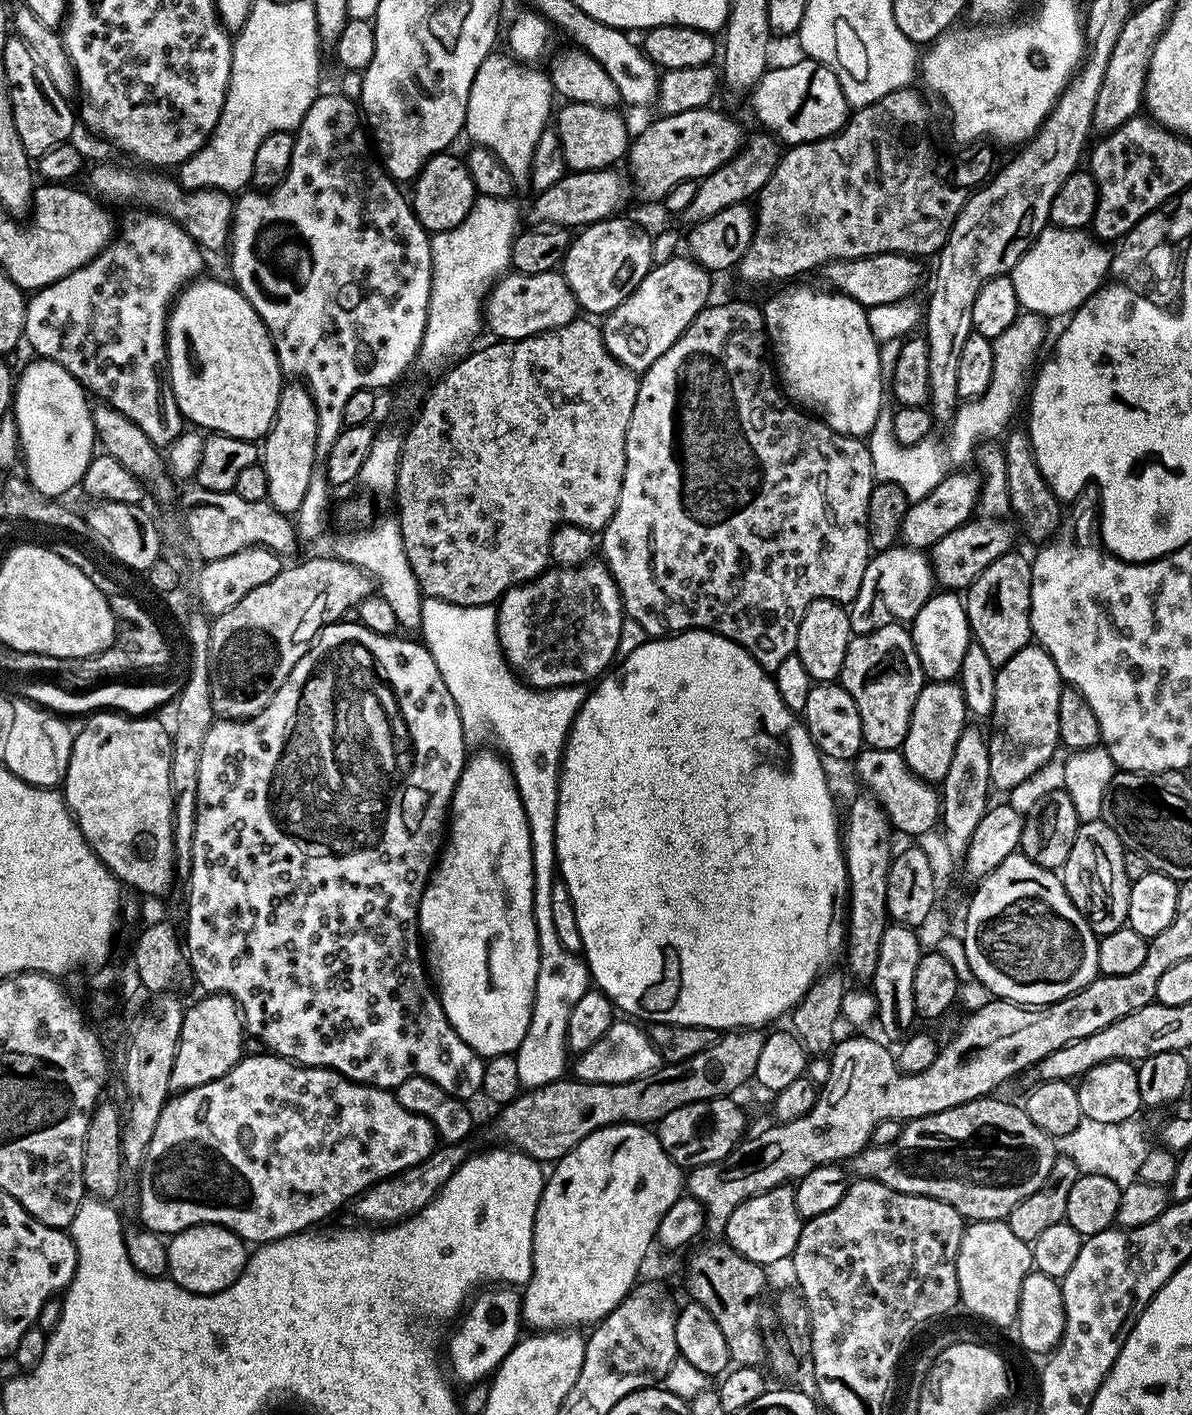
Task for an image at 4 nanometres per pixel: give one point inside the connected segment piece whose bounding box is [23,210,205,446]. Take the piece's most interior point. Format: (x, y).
(107, 322)

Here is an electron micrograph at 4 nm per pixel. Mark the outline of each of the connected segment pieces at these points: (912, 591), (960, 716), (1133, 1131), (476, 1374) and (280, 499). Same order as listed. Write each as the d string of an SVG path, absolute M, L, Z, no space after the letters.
M893 546L877 551L869 559L862 586L852 599L848 617L853 633L873 632L893 622L911 622L918 610L934 595L934 577L929 557L907 546Z
M951 680L925 683L918 694L918 702L914 702L910 730L902 745L906 766L917 780L944 781L946 770L950 770L950 762L954 759L954 746L958 746L958 738L969 720L970 713L959 683Z
M1081 1118L1078 1126L1062 1138L1063 1155L1072 1159L1081 1174L1102 1174L1102 1178L1110 1178L1120 1188L1130 1186L1139 1177L1142 1158L1150 1150L1144 1128L1138 1121L1133 1118L1122 1122L1094 1122Z
M485 1287L477 1295L481 1296L467 1305L459 1321L460 1329L448 1340L449 1361L447 1360L447 1363L450 1365L451 1375L453 1377L456 1375L464 1386L487 1381L499 1368L506 1354L510 1354L510 1350L514 1350L516 1343L522 1338L522 1331L520 1332L520 1328L522 1329L522 1296L517 1289L515 1292L512 1288L515 1287Z
M288 382L281 387L278 410L268 435L262 440L262 463L266 470L268 503L279 512L295 514L306 498L312 473L317 471L318 410L308 389L300 382Z

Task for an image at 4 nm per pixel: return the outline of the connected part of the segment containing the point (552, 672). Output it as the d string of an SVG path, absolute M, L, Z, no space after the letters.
M592 563L577 564L575 568L549 567L535 580L518 584L500 597L496 608L496 629L500 648L509 668L528 687L561 688L575 684L588 686L597 678L603 677L609 671L608 663L617 659L620 635L624 632L624 624L626 625L624 603L607 563Z

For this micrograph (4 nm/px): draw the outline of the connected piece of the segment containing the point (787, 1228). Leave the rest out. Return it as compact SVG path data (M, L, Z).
M787 1183L779 1184L774 1190L766 1190L737 1206L734 1214L730 1214L722 1236L731 1248L738 1250L738 1254L750 1258L750 1262L771 1266L791 1257L801 1227L802 1217L798 1214L796 1205L796 1189Z

